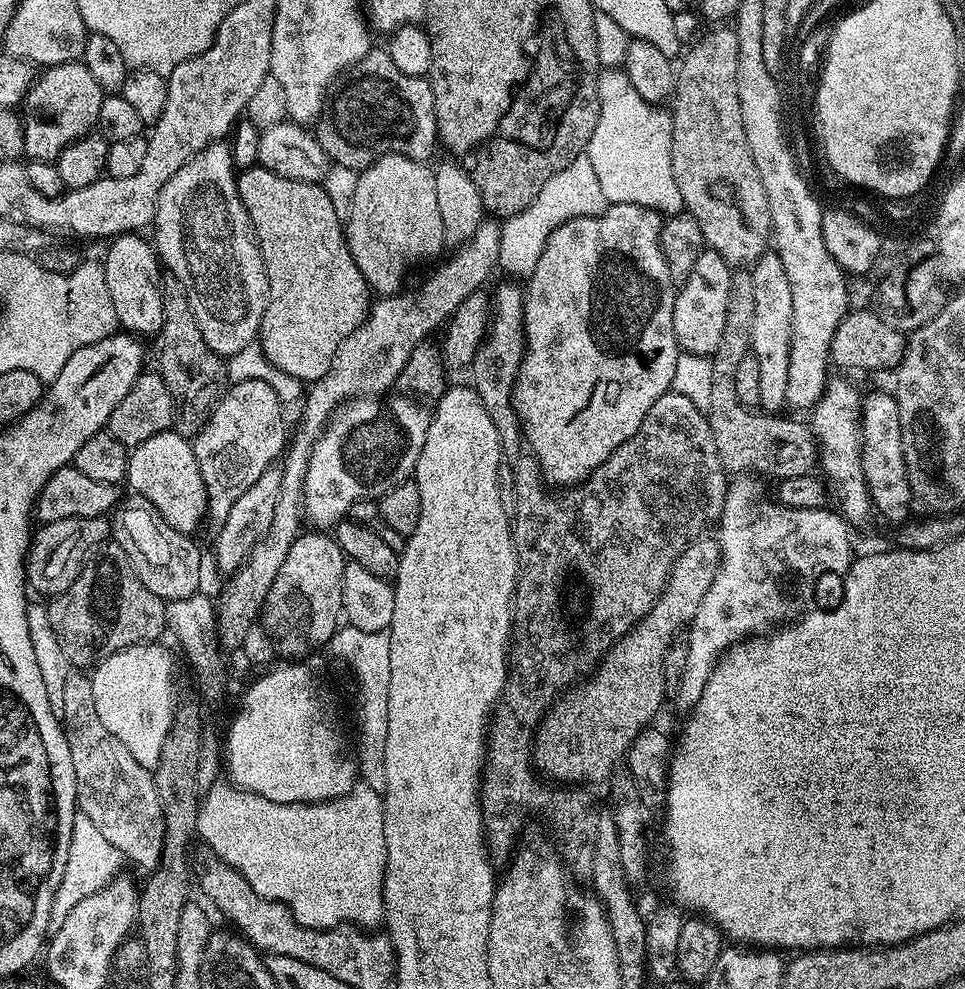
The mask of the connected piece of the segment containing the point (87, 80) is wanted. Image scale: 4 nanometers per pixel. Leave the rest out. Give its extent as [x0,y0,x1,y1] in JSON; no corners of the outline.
[22,62,106,161]

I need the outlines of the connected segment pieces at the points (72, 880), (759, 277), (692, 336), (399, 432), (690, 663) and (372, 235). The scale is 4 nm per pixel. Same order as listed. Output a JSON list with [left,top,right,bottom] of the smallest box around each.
[[48,811,122,933],[750,250,793,414],[674,250,734,357],[302,394,430,530],[674,474,854,710],[344,154,445,298]]

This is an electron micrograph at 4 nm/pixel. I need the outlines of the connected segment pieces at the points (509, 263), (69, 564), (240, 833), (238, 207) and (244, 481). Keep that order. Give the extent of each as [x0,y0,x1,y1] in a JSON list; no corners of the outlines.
[[499,154,608,278],[26,516,110,598],[196,782,386,930],[151,142,268,358],[192,381,290,526]]

